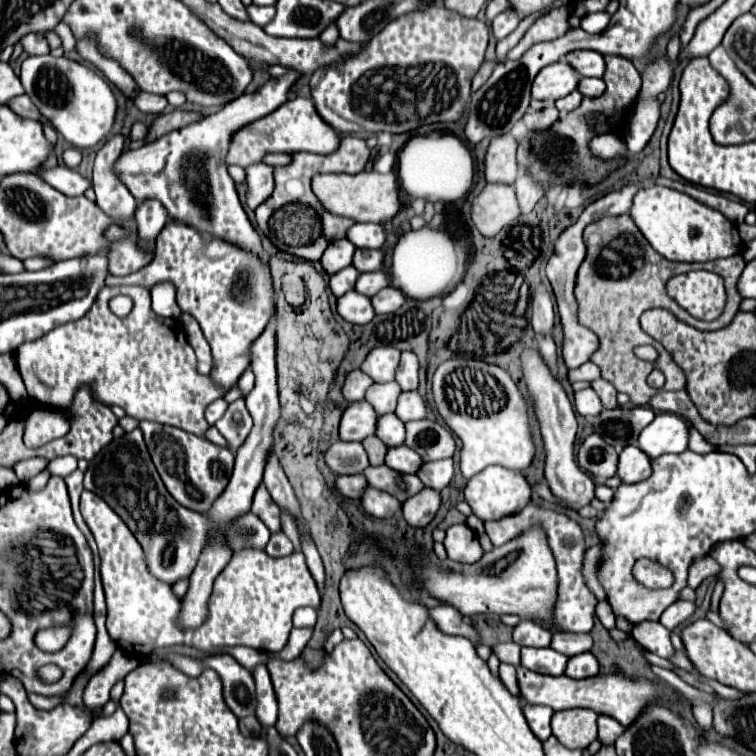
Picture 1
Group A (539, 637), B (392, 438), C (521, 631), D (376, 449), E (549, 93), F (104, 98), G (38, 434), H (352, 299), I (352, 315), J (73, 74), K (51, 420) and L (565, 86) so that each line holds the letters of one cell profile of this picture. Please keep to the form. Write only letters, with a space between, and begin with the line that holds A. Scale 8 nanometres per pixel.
A C
B
D
E L
F J
G K
H I

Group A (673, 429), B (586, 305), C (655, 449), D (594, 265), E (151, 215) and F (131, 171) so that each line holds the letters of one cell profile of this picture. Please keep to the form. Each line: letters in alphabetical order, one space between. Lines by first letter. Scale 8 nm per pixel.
A C
B D
E
F

